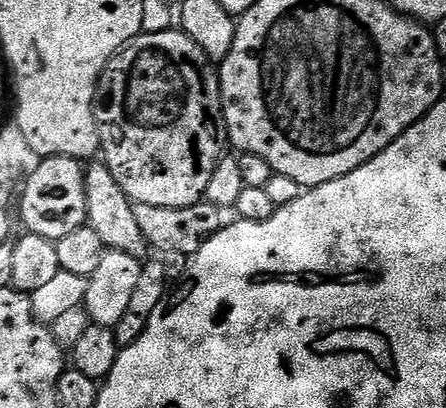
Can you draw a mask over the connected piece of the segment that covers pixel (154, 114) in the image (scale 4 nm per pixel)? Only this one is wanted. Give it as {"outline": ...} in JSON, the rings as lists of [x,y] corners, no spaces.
{"outline":[[[171,27],[164,31],[155,33],[141,32],[133,37],[115,57],[104,67],[104,71],[98,77],[98,90],[94,96],[94,118],[96,119],[96,131],[98,132],[98,143],[100,146],[100,157],[116,175],[116,183],[126,193],[126,196],[135,205],[151,205],[152,207],[192,207],[197,201],[206,196],[208,179],[212,179],[212,171],[216,171],[218,160],[224,155],[224,130],[226,121],[222,118],[222,82],[219,70],[215,62],[204,55],[204,51],[191,39],[188,34],[182,32],[181,28]]]}

